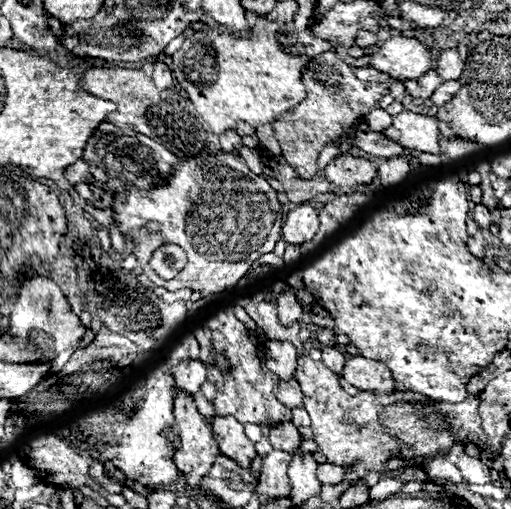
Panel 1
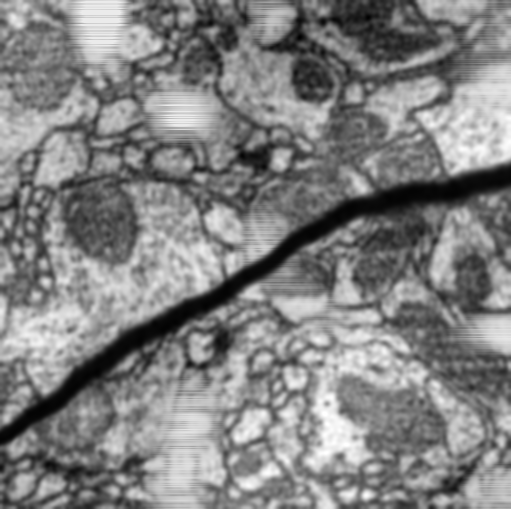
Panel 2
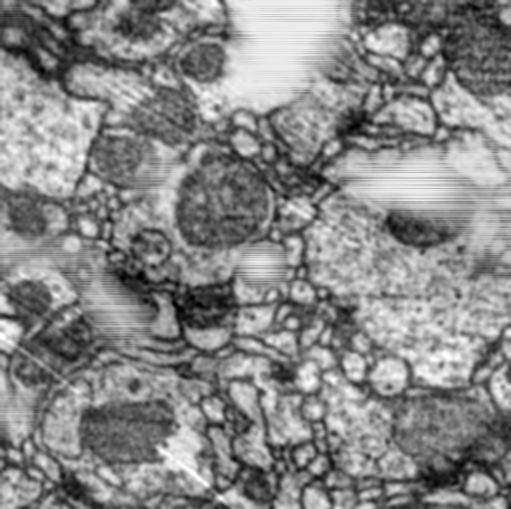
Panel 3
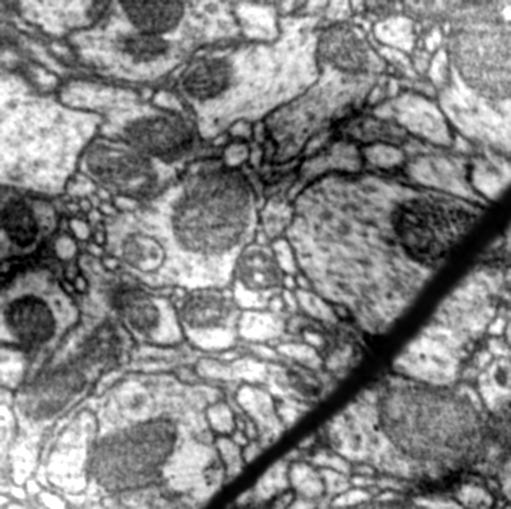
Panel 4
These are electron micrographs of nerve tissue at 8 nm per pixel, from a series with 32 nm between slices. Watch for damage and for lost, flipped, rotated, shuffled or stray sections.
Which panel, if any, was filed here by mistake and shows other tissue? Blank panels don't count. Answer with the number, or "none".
none

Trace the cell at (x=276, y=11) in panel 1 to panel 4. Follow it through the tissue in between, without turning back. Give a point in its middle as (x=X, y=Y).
(x=317, y=3)

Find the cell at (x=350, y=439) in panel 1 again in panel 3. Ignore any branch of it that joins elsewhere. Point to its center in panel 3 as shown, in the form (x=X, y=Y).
(x=417, y=438)

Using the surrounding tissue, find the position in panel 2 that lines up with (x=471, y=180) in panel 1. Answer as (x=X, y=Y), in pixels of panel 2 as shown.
(x=35, y=213)

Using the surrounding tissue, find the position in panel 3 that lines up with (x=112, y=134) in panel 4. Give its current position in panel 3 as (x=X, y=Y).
(x=116, y=123)

